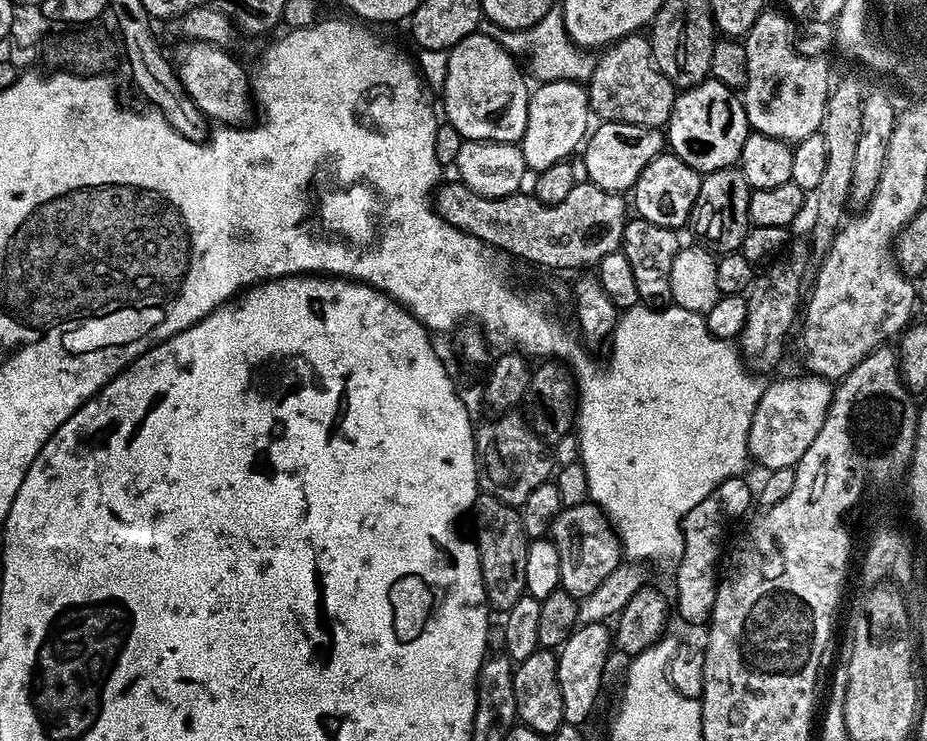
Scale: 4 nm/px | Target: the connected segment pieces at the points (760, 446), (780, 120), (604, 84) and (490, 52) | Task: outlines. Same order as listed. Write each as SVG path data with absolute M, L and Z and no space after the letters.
M806 374L800 380L792 380L788 388L765 389L755 407L748 436L749 457L764 466L767 471L796 466L814 442L829 412L834 386L820 374Z
M771 10L761 12L754 26L750 26L747 36L743 37L746 82L742 87L742 99L751 131L795 142L821 131L830 79L828 64L819 60L819 55L799 56L796 53L792 45L792 32L788 29L789 17L783 14Z
M644 34L623 36L615 44L605 47L602 55L596 61L596 69L593 70L592 77L586 81L591 111L597 117L600 115L601 121L626 122L627 124L663 129L672 113L678 89L661 74L656 63L652 61L652 46L649 37Z
M483 31L471 32L462 42L447 49L448 65L444 68L444 112L447 123L458 130L465 140L489 140L503 144L515 144L523 138L526 130L527 104L530 85L524 81L516 60L492 36L483 36Z

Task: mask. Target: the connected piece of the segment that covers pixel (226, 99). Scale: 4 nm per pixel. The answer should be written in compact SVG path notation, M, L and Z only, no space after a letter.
M204 40L180 43L184 44L177 46L176 56L174 52L176 77L182 82L186 94L190 94L198 110L202 110L209 121L217 122L222 126L247 125L254 116L249 69L244 69L228 53L227 47L207 44Z

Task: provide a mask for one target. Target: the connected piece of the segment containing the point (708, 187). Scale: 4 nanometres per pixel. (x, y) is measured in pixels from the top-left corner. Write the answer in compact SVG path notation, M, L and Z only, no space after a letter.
M739 166L703 173L698 198L694 198L694 206L687 223L687 227L692 228L693 234L697 236L695 239L716 254L739 250L750 229L748 206L753 191Z

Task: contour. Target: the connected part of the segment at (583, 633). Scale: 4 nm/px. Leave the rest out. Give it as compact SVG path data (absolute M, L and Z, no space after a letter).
M607 623L580 624L558 649L558 686L562 686L562 714L565 724L586 725L596 708L600 687L604 684L604 667L608 651L613 651L614 636Z

